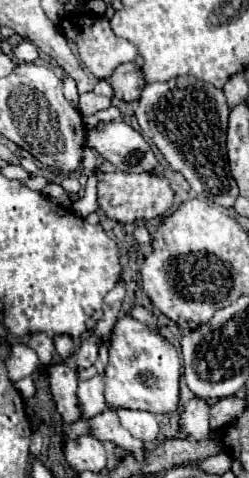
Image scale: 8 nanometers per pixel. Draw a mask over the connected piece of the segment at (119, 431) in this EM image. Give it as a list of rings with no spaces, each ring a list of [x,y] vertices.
[[[105,408],[103,412],[95,414],[91,420],[79,420],[71,424],[71,438],[83,436],[83,434],[93,434],[97,440],[105,442],[115,442],[117,446],[123,446],[127,452],[131,452],[137,460],[143,460],[145,446],[141,440],[133,438],[121,424],[119,416],[113,408]]]

